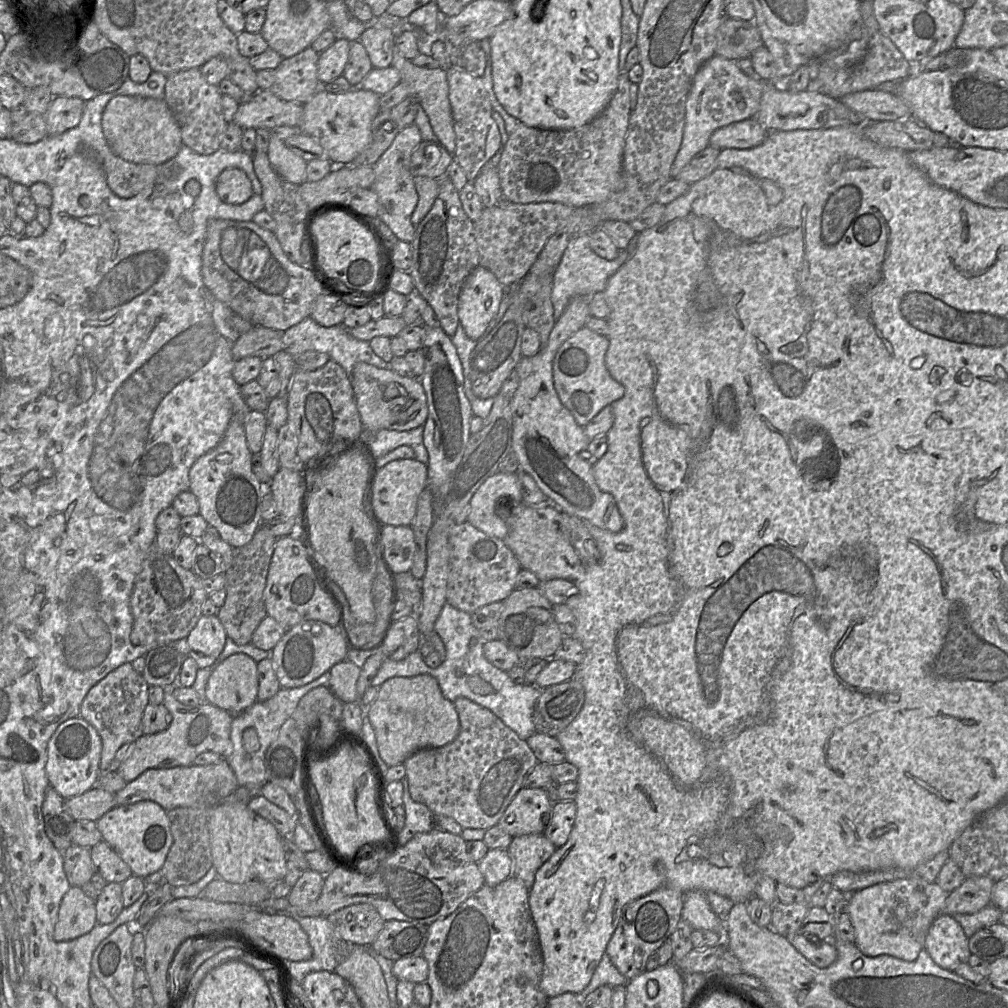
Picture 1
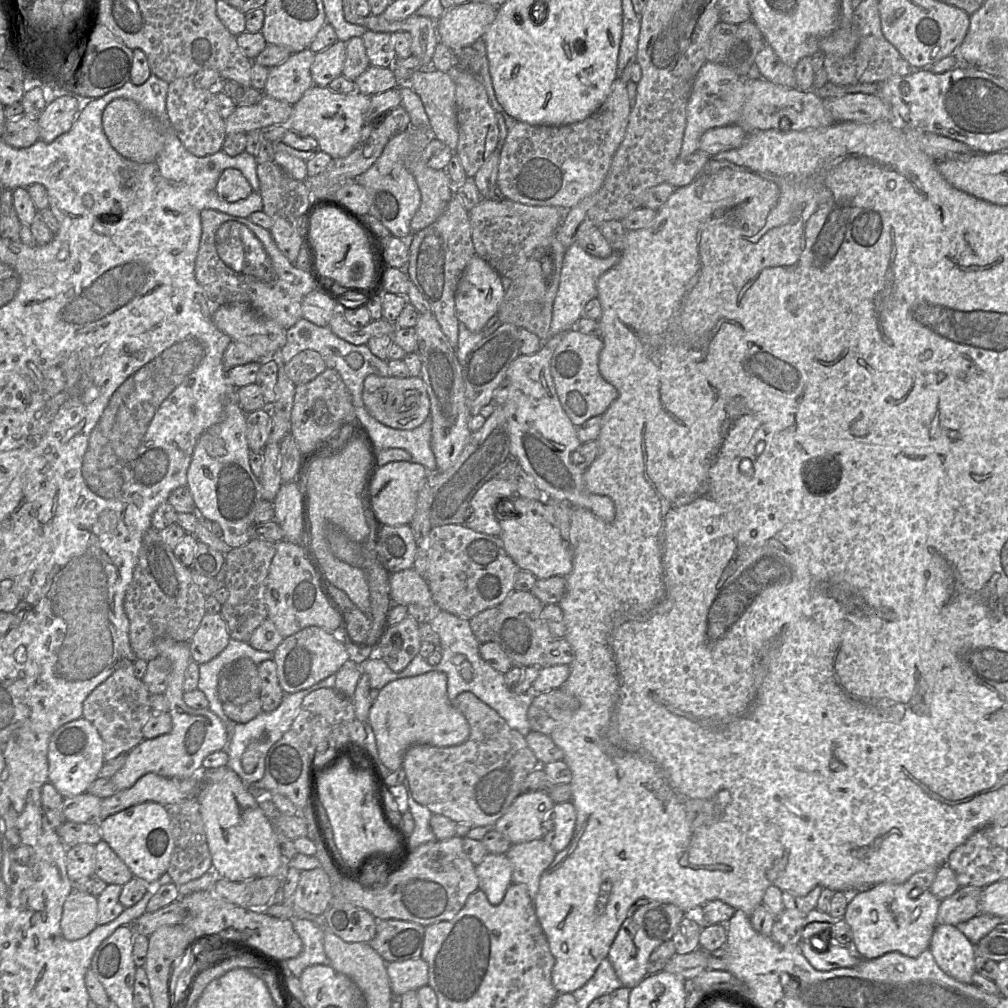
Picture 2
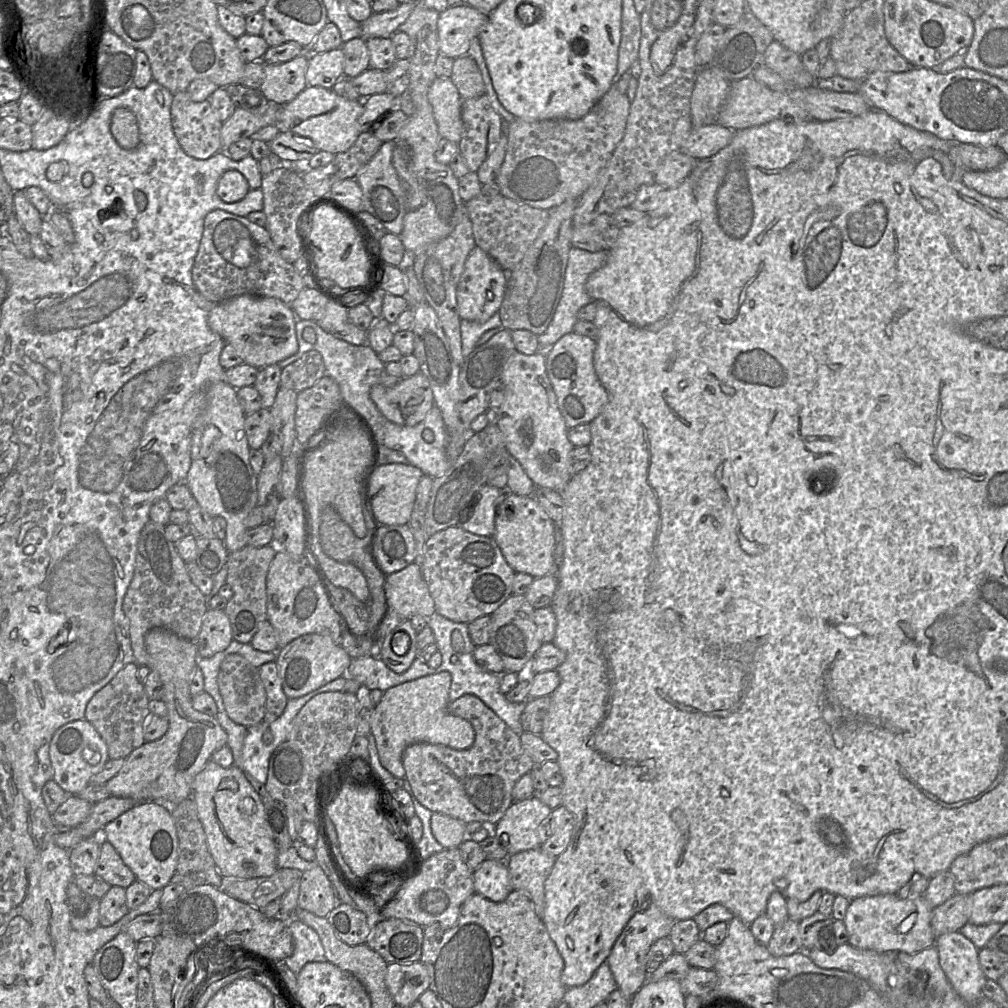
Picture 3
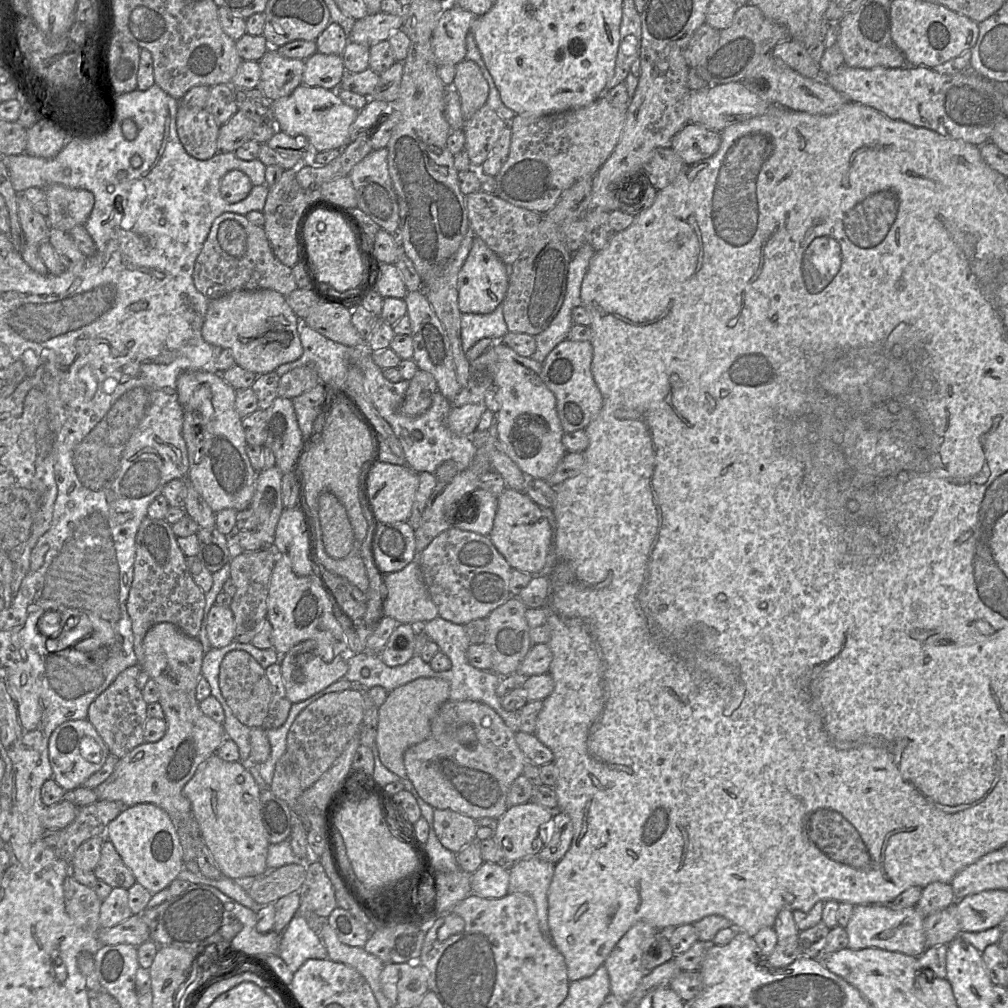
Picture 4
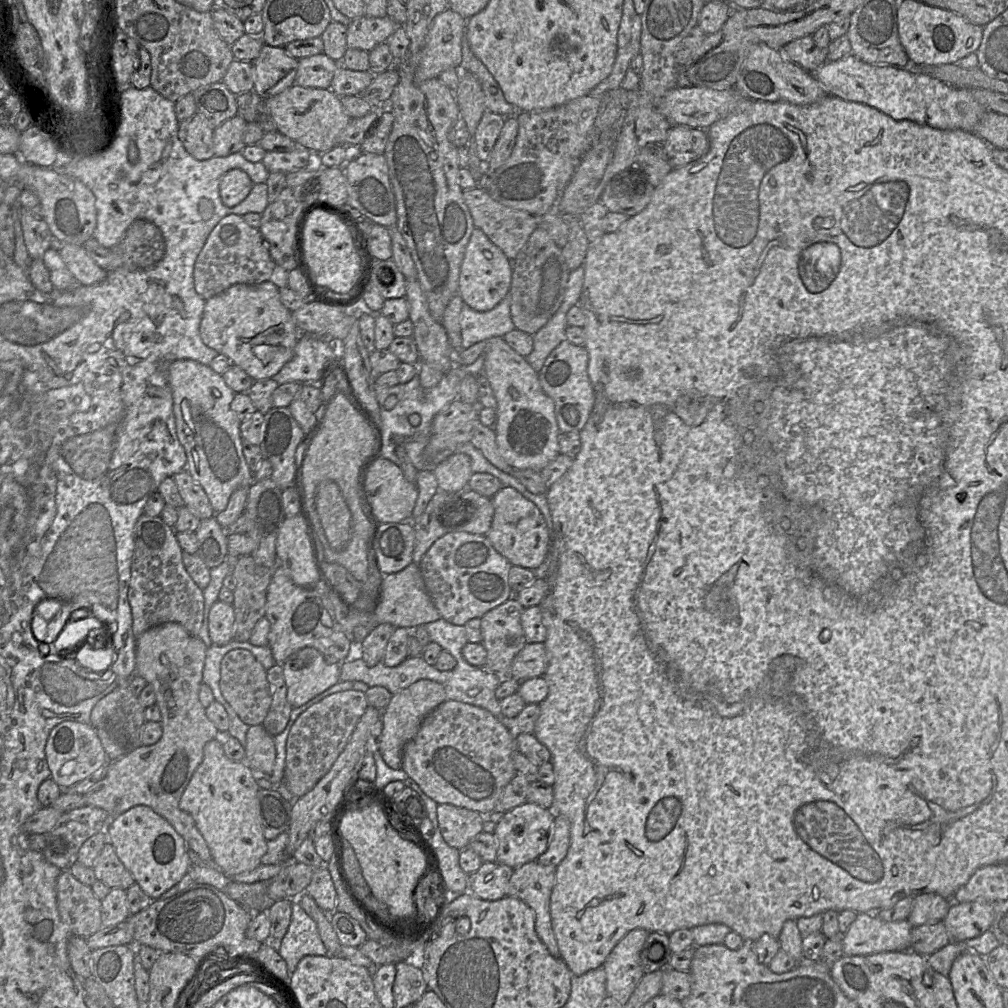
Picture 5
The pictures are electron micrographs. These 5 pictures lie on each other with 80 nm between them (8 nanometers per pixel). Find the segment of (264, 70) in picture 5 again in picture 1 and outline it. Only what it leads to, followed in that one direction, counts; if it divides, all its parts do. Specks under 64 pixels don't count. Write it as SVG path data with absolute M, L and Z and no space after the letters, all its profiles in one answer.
M309 46L294 56L282 58L274 69L270 91L285 101L307 102L321 87L317 76L318 56Z

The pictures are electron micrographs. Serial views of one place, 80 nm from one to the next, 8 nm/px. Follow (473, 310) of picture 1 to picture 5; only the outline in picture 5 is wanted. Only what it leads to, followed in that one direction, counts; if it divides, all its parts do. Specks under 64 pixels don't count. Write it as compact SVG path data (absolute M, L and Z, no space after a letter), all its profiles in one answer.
M475 227L460 267L458 293L463 302L479 312L493 309L510 291L511 277L512 261L489 240L481 229Z

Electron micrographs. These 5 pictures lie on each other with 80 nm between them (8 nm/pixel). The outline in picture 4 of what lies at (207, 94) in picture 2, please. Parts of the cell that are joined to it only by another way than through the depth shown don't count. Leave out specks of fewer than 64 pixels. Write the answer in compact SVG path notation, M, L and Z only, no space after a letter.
M178 106L176 128L185 151L198 160L208 160L218 153L220 126L205 108Z

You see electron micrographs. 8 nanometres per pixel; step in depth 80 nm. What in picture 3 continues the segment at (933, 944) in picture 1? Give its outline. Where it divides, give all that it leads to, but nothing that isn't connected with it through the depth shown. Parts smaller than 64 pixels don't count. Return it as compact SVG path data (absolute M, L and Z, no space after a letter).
M960 931L936 937L935 945L939 952L939 963L952 987L967 1003L976 1003L982 997L982 987L987 979L979 964L979 950Z

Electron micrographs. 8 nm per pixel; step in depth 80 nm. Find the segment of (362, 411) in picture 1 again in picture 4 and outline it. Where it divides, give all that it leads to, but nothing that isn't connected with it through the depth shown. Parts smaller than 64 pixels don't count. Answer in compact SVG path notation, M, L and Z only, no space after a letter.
M418 369L409 380L409 386L400 405L400 412L410 417L422 415L432 404L434 394L438 391L434 376Z

